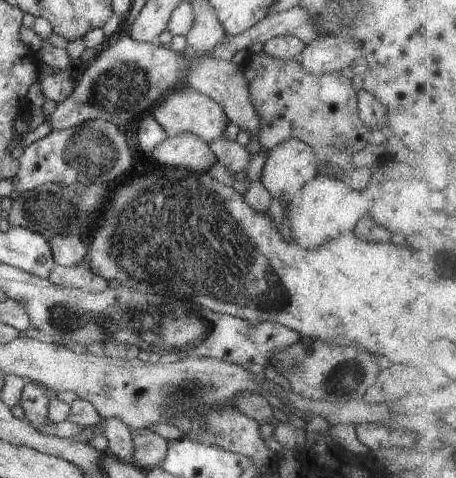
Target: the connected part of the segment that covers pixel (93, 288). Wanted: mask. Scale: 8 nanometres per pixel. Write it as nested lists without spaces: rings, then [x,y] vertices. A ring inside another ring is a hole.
[[[55,264],[50,271],[49,279],[52,284],[58,286],[88,290],[88,292],[102,292],[108,288],[109,284],[105,278],[96,276],[91,270],[80,264],[74,266]]]

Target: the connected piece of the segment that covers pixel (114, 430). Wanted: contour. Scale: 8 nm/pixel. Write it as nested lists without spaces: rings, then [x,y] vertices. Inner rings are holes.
[[[104,418],[103,435],[109,440],[108,453],[116,454],[119,458],[131,462],[135,454],[135,441],[132,429],[120,418]]]

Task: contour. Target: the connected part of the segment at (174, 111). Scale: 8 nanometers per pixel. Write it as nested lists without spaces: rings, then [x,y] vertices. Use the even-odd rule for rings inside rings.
[[[186,88],[186,90],[170,90],[163,100],[154,108],[154,118],[170,137],[178,134],[192,133],[203,138],[207,143],[218,140],[230,124],[223,107],[207,94]]]

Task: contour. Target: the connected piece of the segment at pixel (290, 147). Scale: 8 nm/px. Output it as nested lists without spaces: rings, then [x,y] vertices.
[[[290,138],[266,152],[262,181],[274,200],[288,203],[294,192],[319,173],[319,161],[306,142]]]

